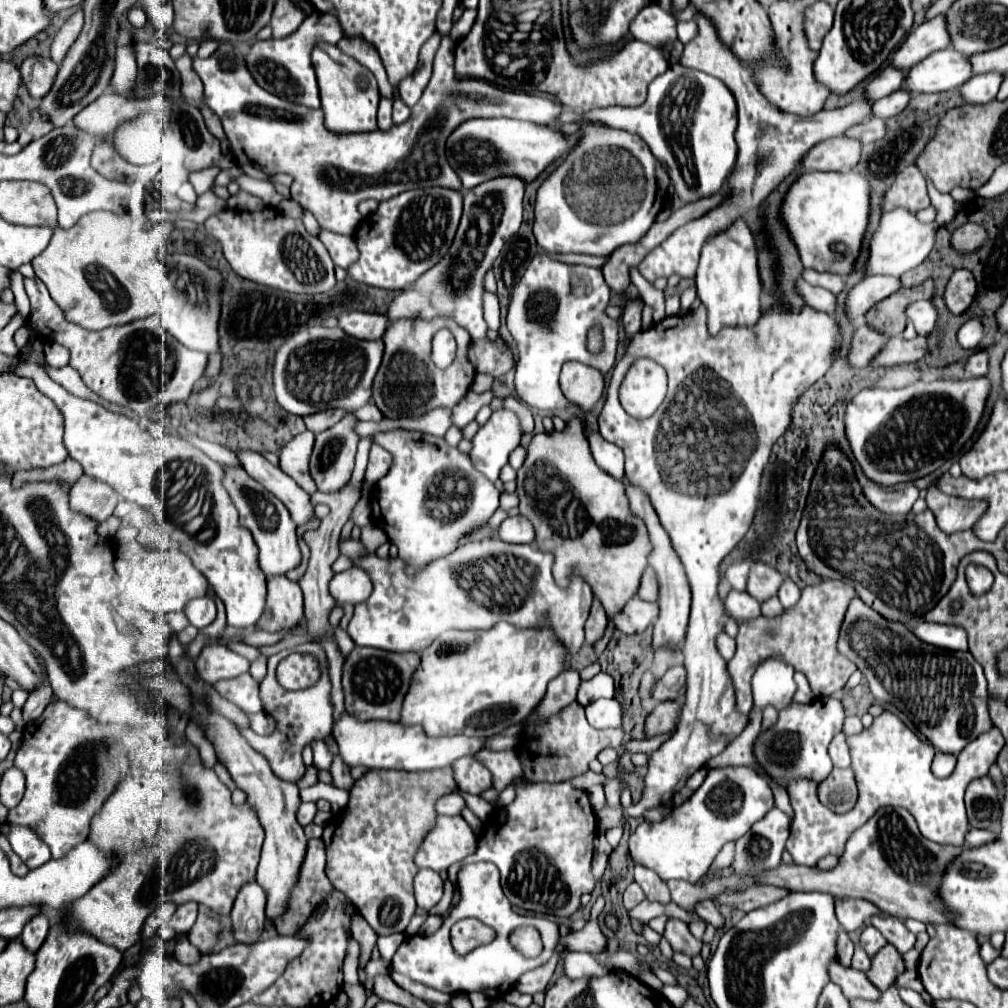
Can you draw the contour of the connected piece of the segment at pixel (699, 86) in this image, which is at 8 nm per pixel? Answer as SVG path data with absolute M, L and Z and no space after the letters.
M671 64L665 74L661 74L659 78L651 82L649 94L643 106L637 106L637 108L615 106L615 108L591 110L585 114L565 110L561 122L579 122L579 124L589 124L589 122L599 124L601 122L611 128L635 132L647 142L655 158L659 158L659 162L665 166L665 170L671 176L673 188L683 202L695 202L699 198L719 192L725 186L725 180L737 158L737 142L733 136L737 128L737 104L735 104L733 94L721 80L707 76L707 74L689 74L689 70L685 70L681 64Z

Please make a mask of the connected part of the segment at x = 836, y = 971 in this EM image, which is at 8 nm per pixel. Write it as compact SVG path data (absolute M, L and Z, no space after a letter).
M833 960L831 968L829 968L829 974L831 974L831 982L835 982L837 986L841 986L843 994L853 1000L853 998L863 998L863 1000L875 1000L879 998L879 990L869 982L867 974L865 972L859 972L855 968L843 968L839 964L839 960Z

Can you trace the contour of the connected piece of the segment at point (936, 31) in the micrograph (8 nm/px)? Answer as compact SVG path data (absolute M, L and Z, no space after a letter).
M939 14L937 18L923 22L917 30L909 32L905 42L895 52L891 66L907 72L911 66L915 66L923 58L927 58L931 52L943 50L949 44L951 44L951 40L949 40L945 18L943 18L943 14Z

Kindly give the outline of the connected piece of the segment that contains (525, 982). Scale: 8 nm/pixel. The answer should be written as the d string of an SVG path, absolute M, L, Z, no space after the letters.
M555 954L555 956L551 956L551 960L549 960L545 966L539 966L539 968L527 972L525 976L521 976L521 978L519 978L519 980L521 980L521 992L523 992L523 994L545 992L549 980L551 980L551 976L553 976L553 970L555 970L555 966L557 966L557 962L559 962L559 958L561 958L561 954Z

